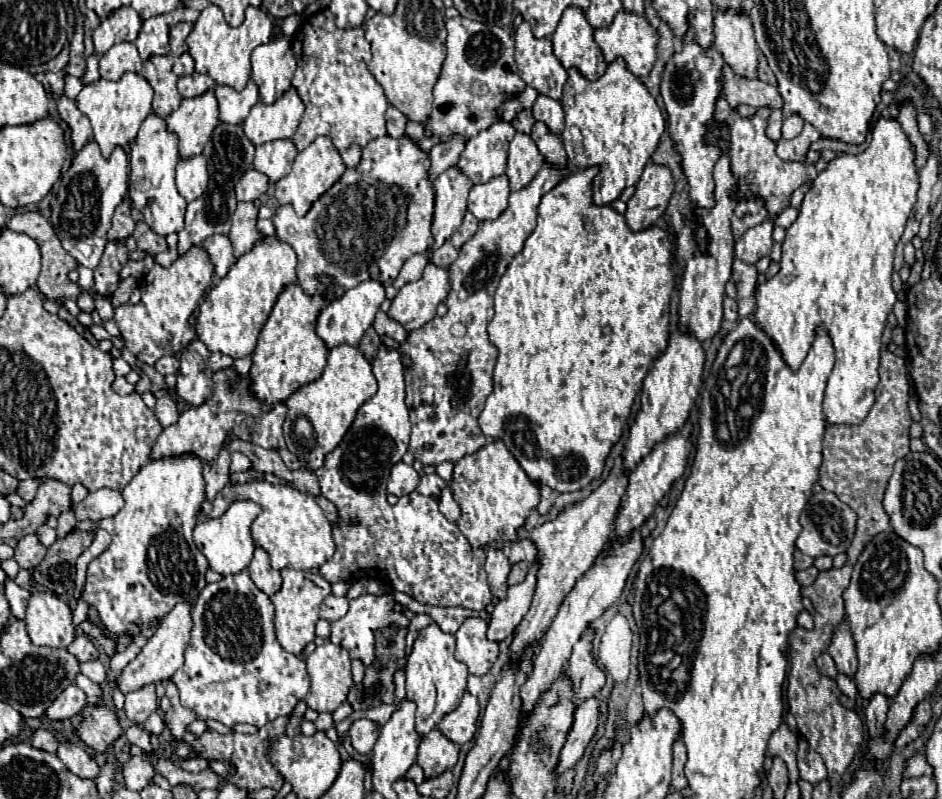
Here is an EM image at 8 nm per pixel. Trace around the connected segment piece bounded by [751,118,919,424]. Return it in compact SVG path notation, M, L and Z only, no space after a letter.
M879 118L875 128L873 128L873 140L871 144L867 146L865 152L861 154L839 154L835 156L827 168L823 172L817 174L817 178L811 182L811 188L809 192L805 194L805 200L799 208L799 216L797 220L789 226L787 230L787 236L785 236L785 242L783 242L783 256L781 256L781 268L779 268L779 274L776 274L771 279L766 280L757 290L755 290L755 296L757 296L757 312L751 316L769 336L771 340L779 346L781 354L783 354L783 360L793 368L797 370L801 366L801 362L805 360L805 354L809 352L811 348L811 342L815 338L815 328L819 324L823 324L829 334L831 334L831 340L833 340L833 348L835 350L835 368L827 380L827 390L825 390L825 402L823 402L823 412L825 412L825 418L829 424L859 424L863 422L863 418L869 414L873 402L875 402L875 386L879 384L879 374L877 374L877 368L879 368L879 350L881 350L881 336L883 336L883 330L885 330L885 324L887 324L887 314L893 310L893 304L897 302L897 296L891 288L891 272L893 272L893 252L895 252L895 246L903 234L903 228L907 224L907 218L911 216L911 210L917 202L917 190L919 190L919 172L917 172L917 166L915 166L915 150L913 150L913 144L909 142L909 136L903 132L901 124L895 120L895 118Z

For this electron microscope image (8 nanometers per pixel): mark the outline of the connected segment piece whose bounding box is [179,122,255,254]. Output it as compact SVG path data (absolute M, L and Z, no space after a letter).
M221 122L213 130L213 136L207 142L203 154L207 158L207 168L209 168L209 186L207 186L207 190L197 200L193 200L193 202L187 204L185 226L179 232L179 254L185 254L191 246L201 244L211 234L227 234L229 232L229 228L231 228L231 216L233 216L235 206L237 206L235 184L239 182L239 178L249 168L253 168L255 146L245 136L241 124Z

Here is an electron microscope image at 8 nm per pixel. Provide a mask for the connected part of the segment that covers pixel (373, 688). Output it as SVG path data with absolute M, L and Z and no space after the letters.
M385 626L381 630L375 632L375 660L365 666L365 676L361 684L351 686L349 694L347 694L347 702L351 704L353 710L371 710L377 708L381 704L395 704L395 682L393 676L399 670L399 660L407 658L407 650L405 650L405 636L407 636L407 628L399 628L399 626Z

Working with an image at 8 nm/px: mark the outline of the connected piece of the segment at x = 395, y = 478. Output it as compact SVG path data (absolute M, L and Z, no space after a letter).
M397 462L391 468L391 474L387 478L387 494L395 494L397 498L411 494L419 484L419 474L413 466L407 466L405 462Z

